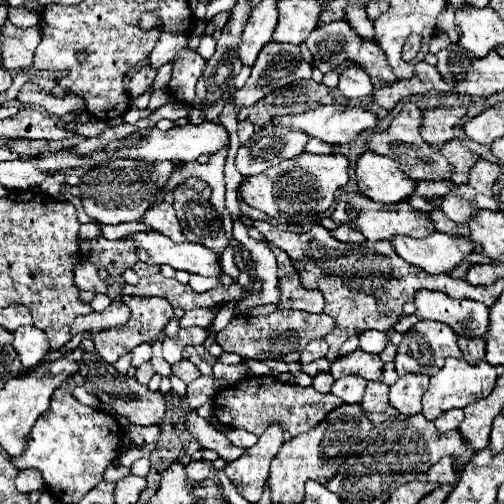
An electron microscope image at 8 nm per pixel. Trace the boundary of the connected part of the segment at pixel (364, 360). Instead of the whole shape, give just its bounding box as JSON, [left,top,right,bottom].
[329,348,383,380]

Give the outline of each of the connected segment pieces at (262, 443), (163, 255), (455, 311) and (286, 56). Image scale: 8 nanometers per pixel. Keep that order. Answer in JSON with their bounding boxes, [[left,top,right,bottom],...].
[[225,422,283,502],[121,232,221,276],[415,292,489,338],[235,42,311,108]]

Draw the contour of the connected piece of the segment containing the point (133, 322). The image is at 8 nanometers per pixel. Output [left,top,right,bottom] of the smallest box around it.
[93,296,173,364]

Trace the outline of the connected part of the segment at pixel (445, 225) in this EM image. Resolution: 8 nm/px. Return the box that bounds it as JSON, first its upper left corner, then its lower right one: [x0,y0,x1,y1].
[429,208,455,234]

